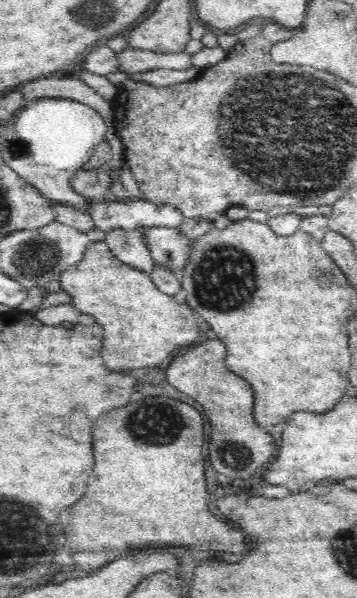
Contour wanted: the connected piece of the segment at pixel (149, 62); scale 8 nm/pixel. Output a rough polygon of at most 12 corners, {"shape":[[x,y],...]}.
{"shape":[[129,46],[117,53],[127,75],[155,68],[191,68],[185,51],[162,53]]}

